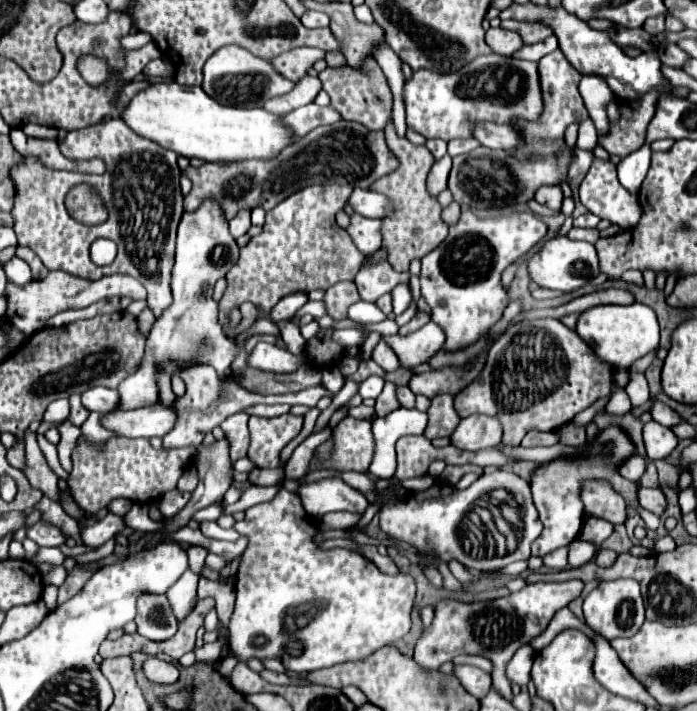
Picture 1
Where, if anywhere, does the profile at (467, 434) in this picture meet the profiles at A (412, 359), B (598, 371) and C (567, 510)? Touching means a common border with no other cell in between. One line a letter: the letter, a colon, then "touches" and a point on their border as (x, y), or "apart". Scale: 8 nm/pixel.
A: apart
B: touches (492, 415)
C: apart

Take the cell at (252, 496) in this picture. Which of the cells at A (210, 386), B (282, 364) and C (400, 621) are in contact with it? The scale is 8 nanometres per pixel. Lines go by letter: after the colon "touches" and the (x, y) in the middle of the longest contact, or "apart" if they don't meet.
A: apart
B: apart
C: touches (264, 501)

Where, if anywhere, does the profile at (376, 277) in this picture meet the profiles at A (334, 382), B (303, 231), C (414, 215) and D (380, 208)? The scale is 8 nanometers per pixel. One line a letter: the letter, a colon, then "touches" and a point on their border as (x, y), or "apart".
A: apart
B: touches (358, 268)
C: touches (393, 268)
D: apart

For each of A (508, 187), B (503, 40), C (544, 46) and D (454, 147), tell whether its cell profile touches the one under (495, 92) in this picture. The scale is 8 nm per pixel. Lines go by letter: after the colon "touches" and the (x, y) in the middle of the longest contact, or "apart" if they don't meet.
A: touches (541, 99)
B: touches (501, 54)
C: touches (523, 59)
D: touches (459, 138)

